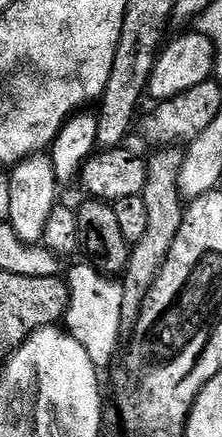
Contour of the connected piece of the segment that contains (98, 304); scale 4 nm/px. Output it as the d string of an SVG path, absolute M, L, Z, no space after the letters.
M92 262L73 266L65 279L69 290L68 306L63 318L66 330L89 354L95 369L106 372L105 369L112 368L119 347L121 321L126 308L123 284L104 274Z

